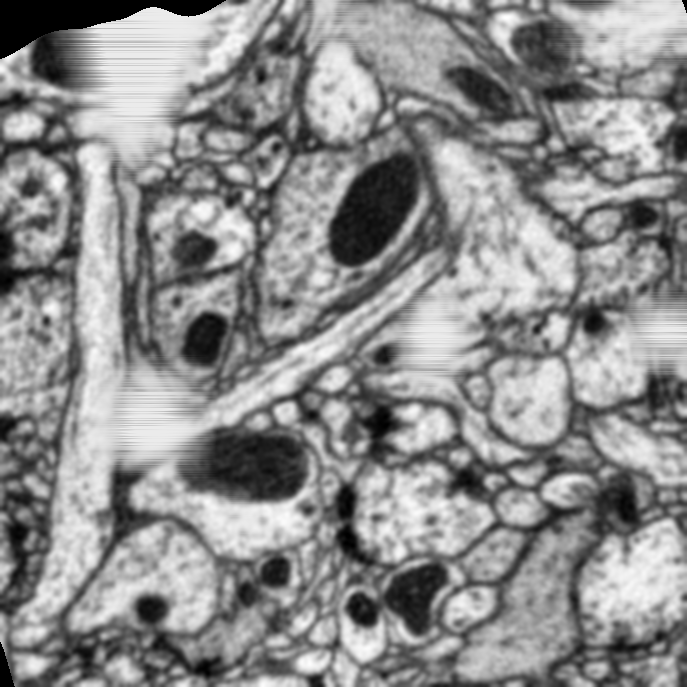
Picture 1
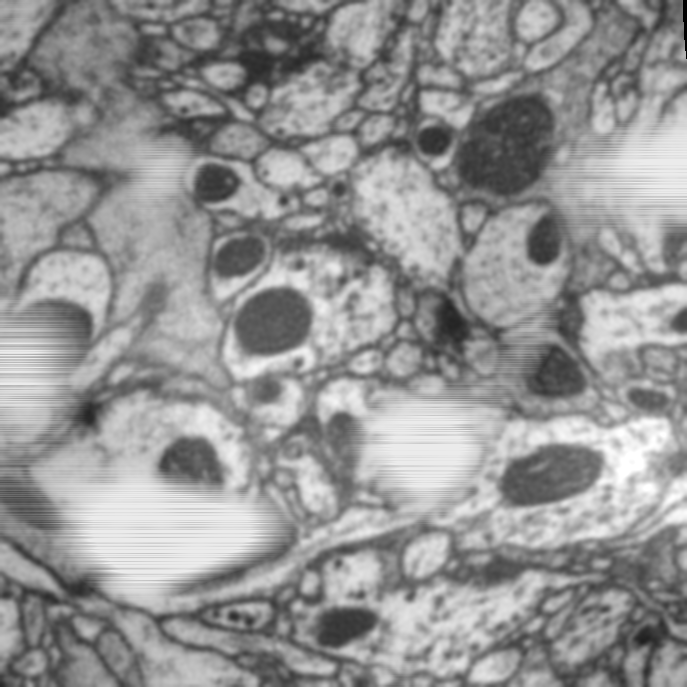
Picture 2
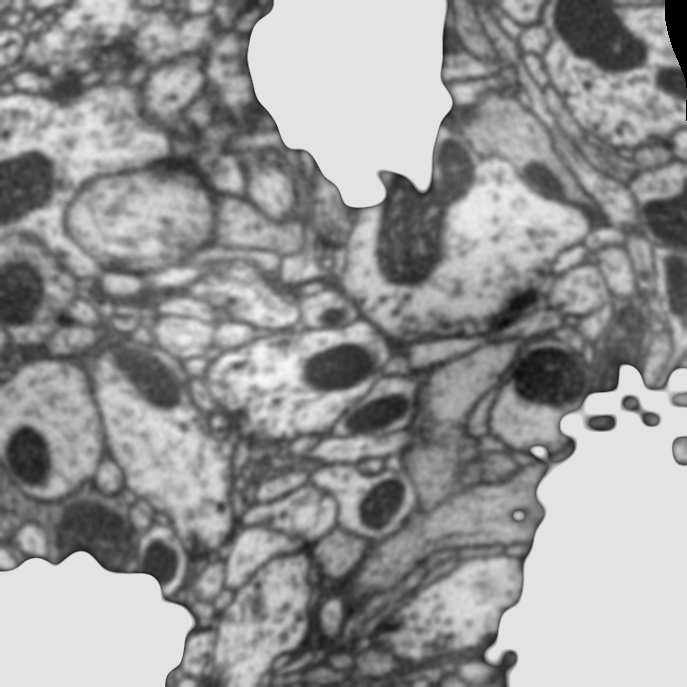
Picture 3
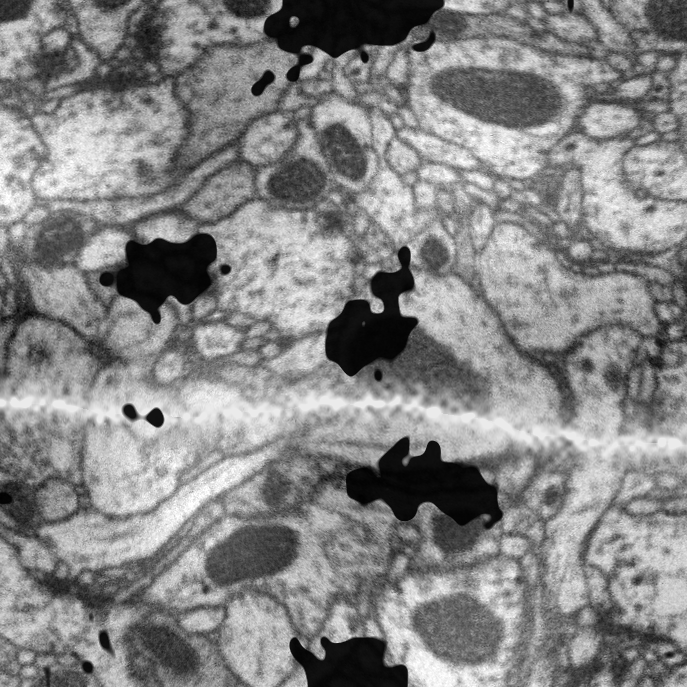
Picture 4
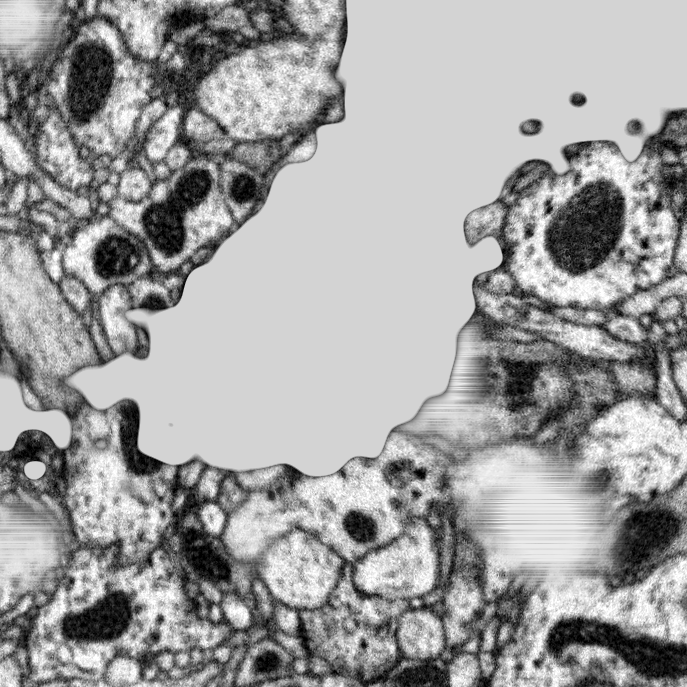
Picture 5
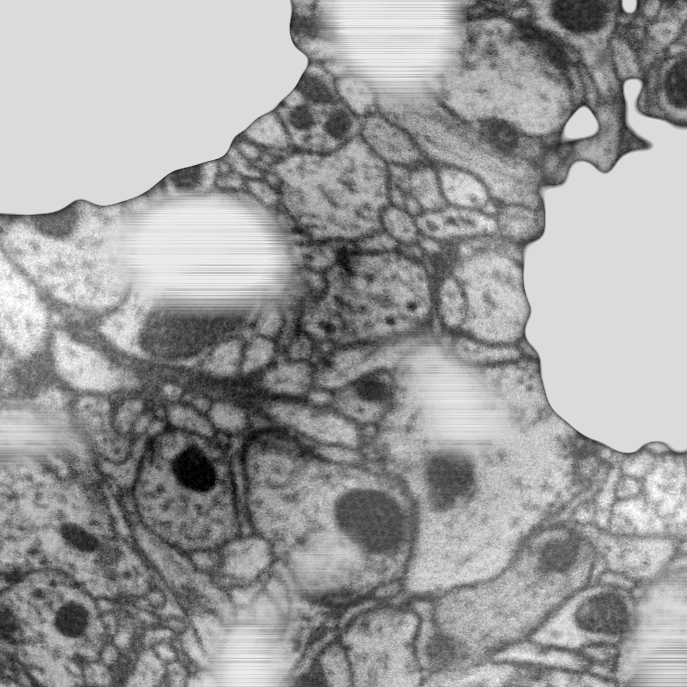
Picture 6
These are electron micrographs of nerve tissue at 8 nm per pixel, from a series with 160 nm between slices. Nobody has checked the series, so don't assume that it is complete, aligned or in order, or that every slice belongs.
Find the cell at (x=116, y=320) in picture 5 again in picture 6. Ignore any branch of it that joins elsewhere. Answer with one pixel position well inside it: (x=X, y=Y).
(x=357, y=96)

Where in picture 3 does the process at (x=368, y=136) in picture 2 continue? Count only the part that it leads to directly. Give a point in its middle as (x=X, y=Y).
(x=212, y=579)

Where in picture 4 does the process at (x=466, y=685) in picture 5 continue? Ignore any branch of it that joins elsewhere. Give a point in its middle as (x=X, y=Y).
(x=34, y=553)

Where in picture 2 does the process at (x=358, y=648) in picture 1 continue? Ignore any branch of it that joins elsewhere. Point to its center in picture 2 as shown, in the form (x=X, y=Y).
(x=334, y=154)

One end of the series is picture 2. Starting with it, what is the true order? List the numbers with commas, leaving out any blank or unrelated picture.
2, 3, 6, 1, 4, 5

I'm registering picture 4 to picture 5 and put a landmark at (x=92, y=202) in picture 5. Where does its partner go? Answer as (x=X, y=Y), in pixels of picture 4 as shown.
(x=379, y=106)

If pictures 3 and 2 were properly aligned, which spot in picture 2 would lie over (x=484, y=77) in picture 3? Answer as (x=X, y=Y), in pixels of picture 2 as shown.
(x=116, y=622)

